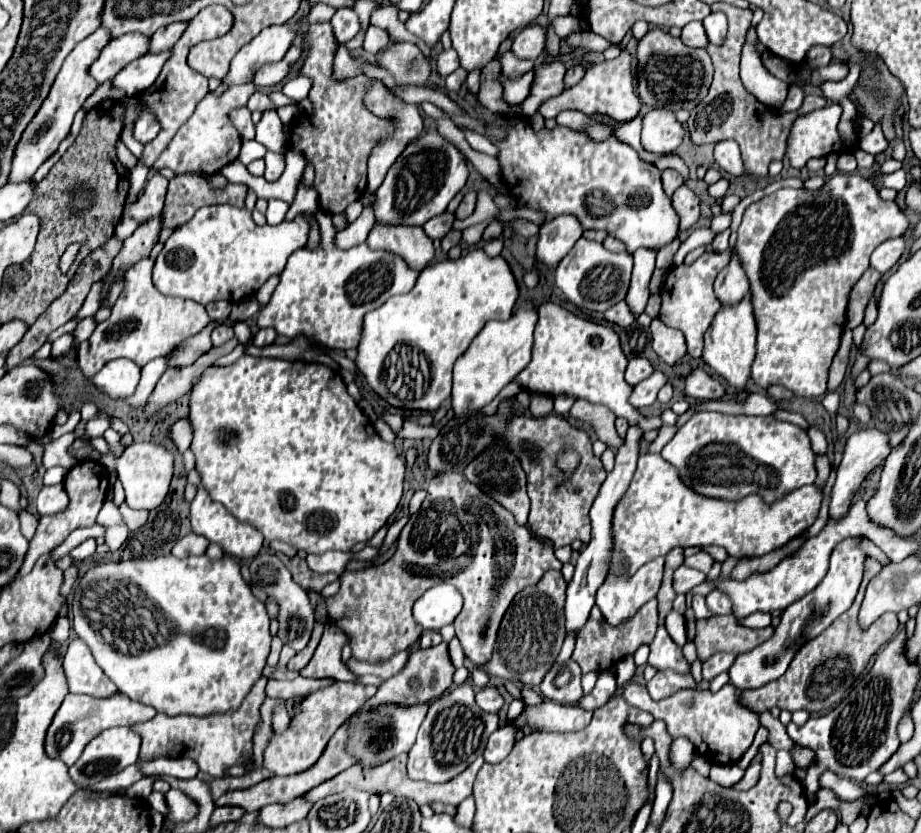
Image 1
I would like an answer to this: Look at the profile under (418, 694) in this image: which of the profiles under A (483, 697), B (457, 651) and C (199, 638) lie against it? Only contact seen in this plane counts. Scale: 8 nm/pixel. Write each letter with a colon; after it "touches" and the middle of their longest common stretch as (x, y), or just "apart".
A: apart
B: touches (450, 656)
C: apart

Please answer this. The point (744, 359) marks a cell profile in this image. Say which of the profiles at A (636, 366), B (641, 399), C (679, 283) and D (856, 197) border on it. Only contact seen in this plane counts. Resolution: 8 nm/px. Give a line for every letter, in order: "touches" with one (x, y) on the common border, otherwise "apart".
A: apart
B: apart
C: touches (706, 331)
D: touches (756, 333)

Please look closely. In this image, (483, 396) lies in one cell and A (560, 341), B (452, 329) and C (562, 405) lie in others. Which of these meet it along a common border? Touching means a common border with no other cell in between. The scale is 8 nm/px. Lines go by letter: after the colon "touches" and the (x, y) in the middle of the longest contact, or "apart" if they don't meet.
A: touches (532, 345)
B: touches (469, 345)
C: apart

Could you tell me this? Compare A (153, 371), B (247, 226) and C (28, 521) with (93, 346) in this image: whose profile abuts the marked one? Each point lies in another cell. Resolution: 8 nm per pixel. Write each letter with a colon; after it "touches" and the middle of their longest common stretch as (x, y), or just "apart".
A: touches (155, 358)
B: touches (171, 295)
C: apart

